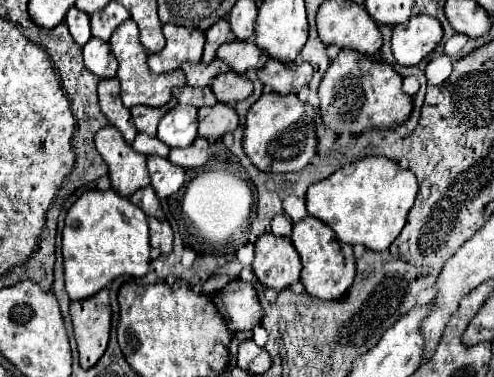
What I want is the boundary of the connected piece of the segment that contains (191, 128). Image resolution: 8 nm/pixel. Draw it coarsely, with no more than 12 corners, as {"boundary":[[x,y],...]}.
{"boundary":[[173,107],[157,137],[169,147],[189,147],[197,137],[197,109]]}

